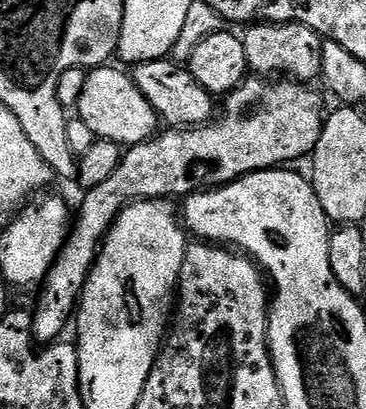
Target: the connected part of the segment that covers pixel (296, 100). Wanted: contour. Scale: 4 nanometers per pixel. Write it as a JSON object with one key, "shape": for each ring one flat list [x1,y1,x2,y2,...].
{"shape":[[248,78,243,81,239,87,233,91,227,93,225,99,221,104,221,115,218,117,219,124,216,122,208,122,202,126,196,126,193,128,179,128,178,130,163,130,158,134,151,137,151,139,141,142,140,144,130,145,124,151,121,162,117,166,117,170,113,170,113,174,107,179,106,182,101,182,101,186,93,186,86,189,82,193,83,201,79,204,79,212,74,213,73,223,71,231,67,234,67,241,63,243,63,248,59,252,59,257,51,263,51,269,47,271,47,276,43,279,41,285,41,291,43,293,39,296,39,305,33,308,33,315,31,321,33,322,34,334,36,341,40,345,46,346,48,344,56,343,60,339,59,336,67,328,67,323,72,323,73,317,76,315,79,307,79,302,83,298,83,287,85,282,89,278,92,266,95,265,95,259,99,256,99,249,103,247,103,241,106,237,108,230,111,229,111,225,115,223,115,220,121,215,124,208,128,208,131,204,135,204,138,200,158,200,160,198,186,198,191,195,192,192,200,190,206,190,208,188,214,188,220,184,232,184,234,180,239,180,243,176,248,176,251,172,263,172,266,168,277,168,280,166,290,165,290,160,299,160,302,158,310,157,311,151,317,146,317,138,321,138,321,130,323,129,323,121,325,119,325,111,323,112,323,96,324,93,318,92,315,86,312,86,307,82,300,82,294,78]]}

